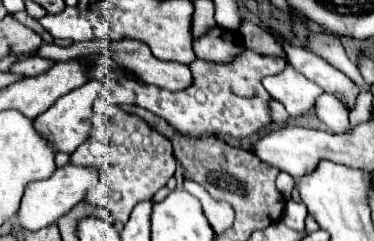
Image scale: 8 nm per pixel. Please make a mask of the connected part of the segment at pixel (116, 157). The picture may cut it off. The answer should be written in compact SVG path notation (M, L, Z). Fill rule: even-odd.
M102 99L94 101L92 123L94 129L90 133L90 139L70 155L70 165L92 167L100 173L100 183L90 187L82 201L94 207L110 209L116 221L126 223L132 209L138 203L148 201L174 175L176 159L172 143L148 127L140 117L124 113L120 107L114 107Z

